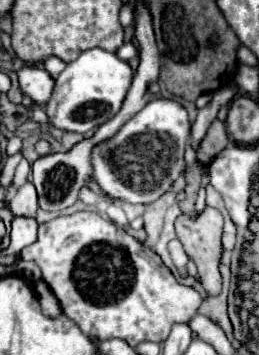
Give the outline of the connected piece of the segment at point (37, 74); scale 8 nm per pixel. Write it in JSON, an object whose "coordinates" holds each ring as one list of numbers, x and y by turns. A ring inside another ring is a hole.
{"coordinates":[[22,67,18,71,20,91,28,95,36,105,44,105,54,89,54,79,48,75,44,67]]}

